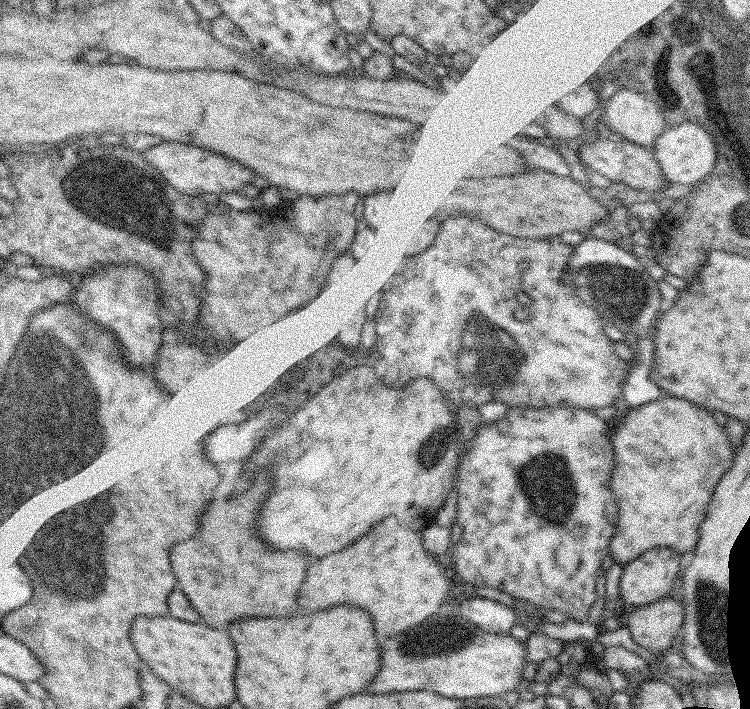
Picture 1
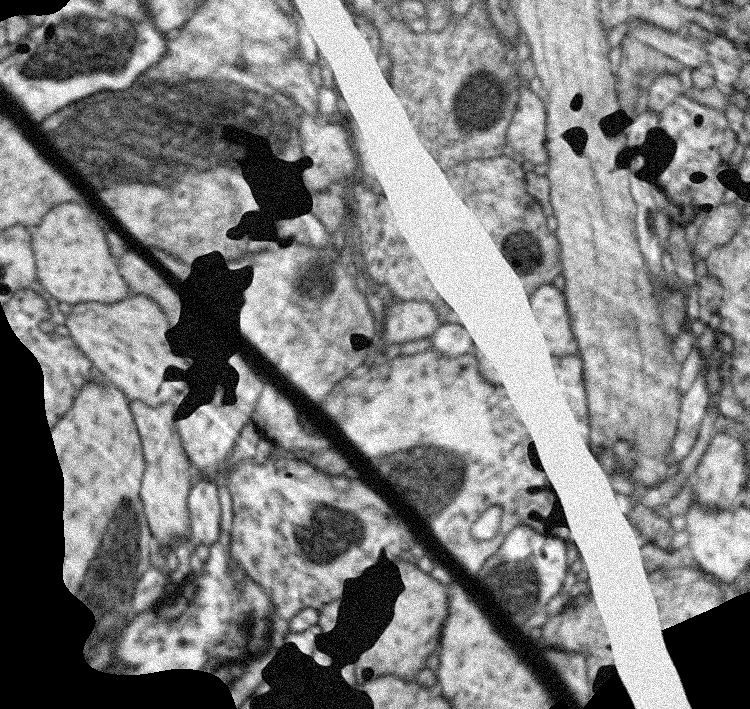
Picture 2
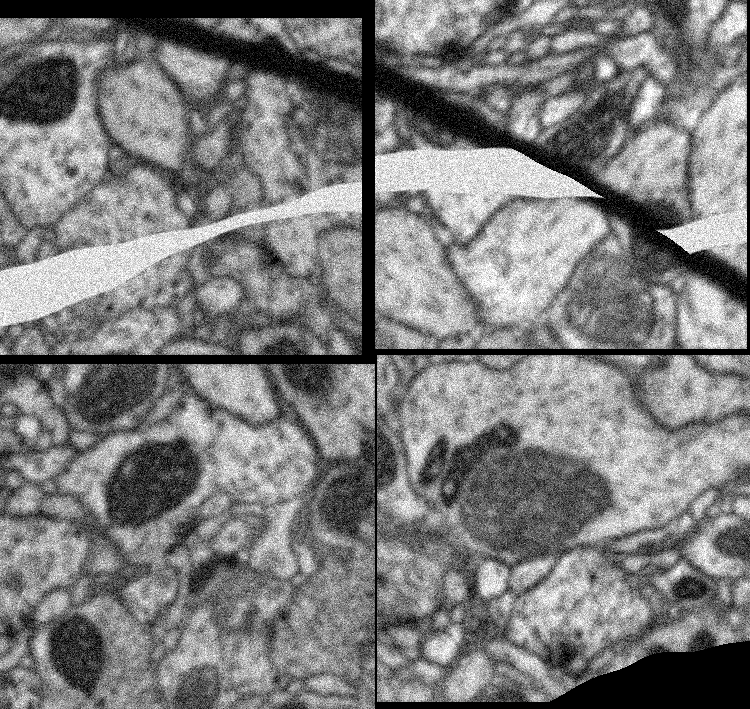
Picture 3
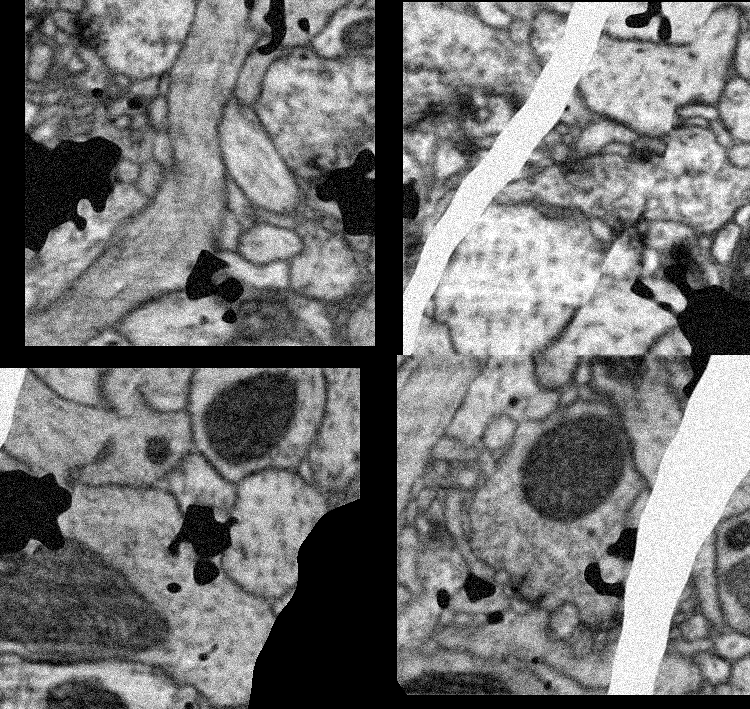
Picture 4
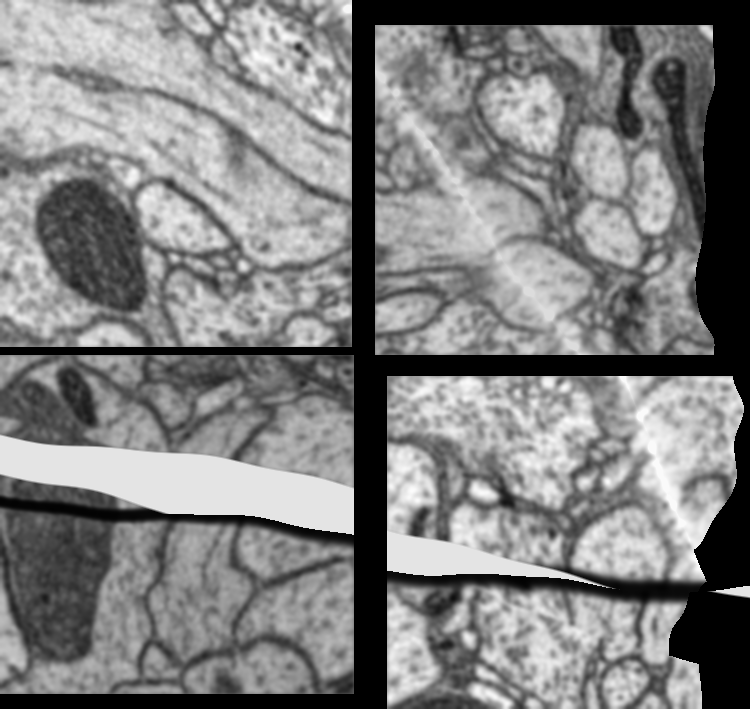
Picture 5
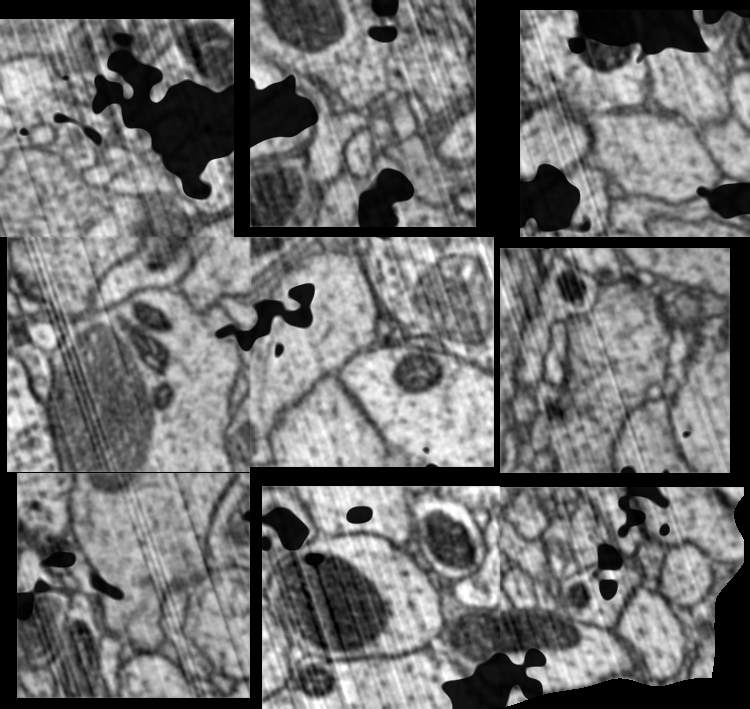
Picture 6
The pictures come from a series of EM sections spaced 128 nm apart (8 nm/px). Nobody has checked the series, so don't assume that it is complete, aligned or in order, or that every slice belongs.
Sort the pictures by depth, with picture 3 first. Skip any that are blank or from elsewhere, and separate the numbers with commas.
3, 6, 4, 5, 1, 2

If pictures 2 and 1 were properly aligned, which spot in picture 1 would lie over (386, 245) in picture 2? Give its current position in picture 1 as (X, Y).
(255, 318)

